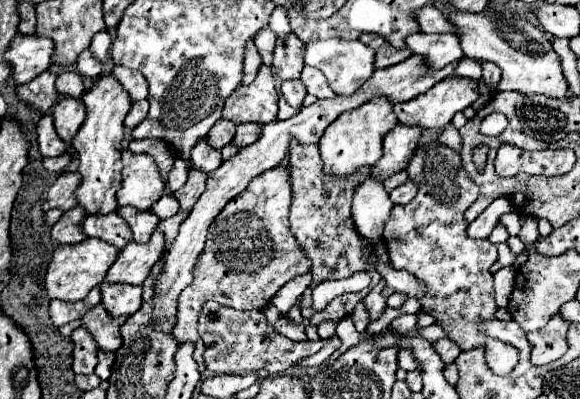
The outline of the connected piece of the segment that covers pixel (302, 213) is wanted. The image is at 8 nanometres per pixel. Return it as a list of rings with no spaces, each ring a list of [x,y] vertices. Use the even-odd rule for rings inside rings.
[[[292,140],[290,142],[290,152],[288,152],[288,164],[290,164],[290,174],[292,174],[292,208],[290,208],[290,230],[294,236],[306,236],[304,240],[304,252],[312,260],[312,286],[316,288],[320,282],[326,280],[344,280],[354,276],[356,272],[370,272],[370,286],[360,290],[360,292],[348,292],[338,298],[334,298],[324,310],[314,312],[312,320],[314,326],[328,322],[328,320],[342,320],[352,314],[354,306],[380,282],[378,270],[364,262],[362,252],[374,252],[374,244],[366,242],[358,232],[354,232],[354,224],[350,220],[350,196],[358,184],[362,184],[362,178],[370,174],[372,166],[362,166],[350,176],[330,176],[322,172],[322,158],[318,144],[308,144],[302,146],[300,142]]]

